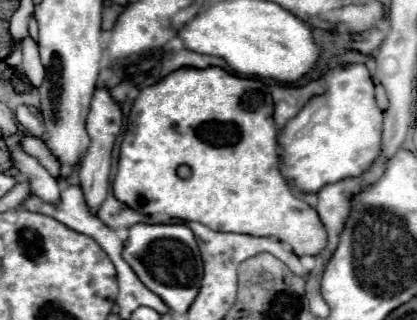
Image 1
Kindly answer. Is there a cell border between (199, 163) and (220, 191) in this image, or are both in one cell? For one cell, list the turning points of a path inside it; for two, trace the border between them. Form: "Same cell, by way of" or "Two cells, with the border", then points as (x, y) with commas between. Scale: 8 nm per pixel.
Same cell, by way of (224, 182)

